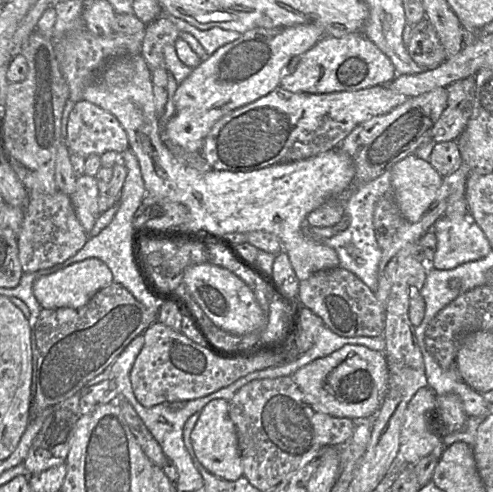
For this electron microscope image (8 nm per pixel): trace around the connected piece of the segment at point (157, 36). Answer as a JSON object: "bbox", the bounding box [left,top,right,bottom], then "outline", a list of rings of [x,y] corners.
{"bbox":[141,16,179,72],"outline":[[[160,16],[146,26],[141,54],[151,72],[157,68],[166,67],[163,49],[167,44],[174,44],[178,37],[179,31],[177,27],[164,16]]]}

